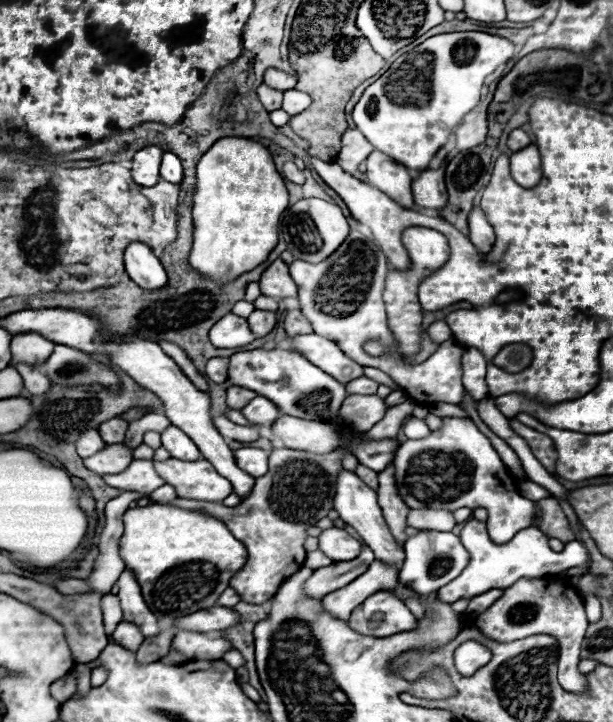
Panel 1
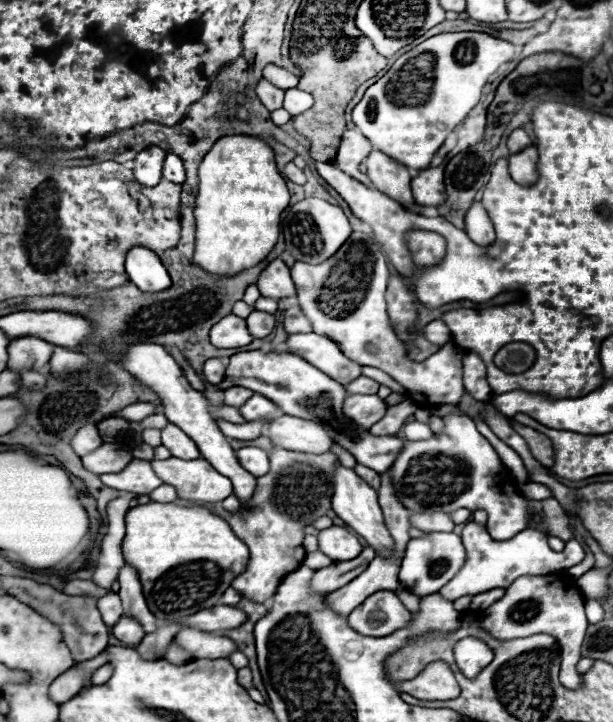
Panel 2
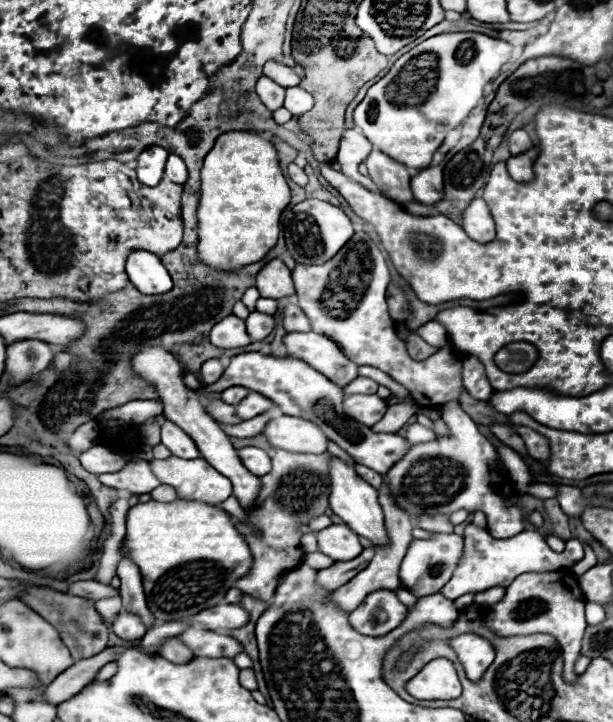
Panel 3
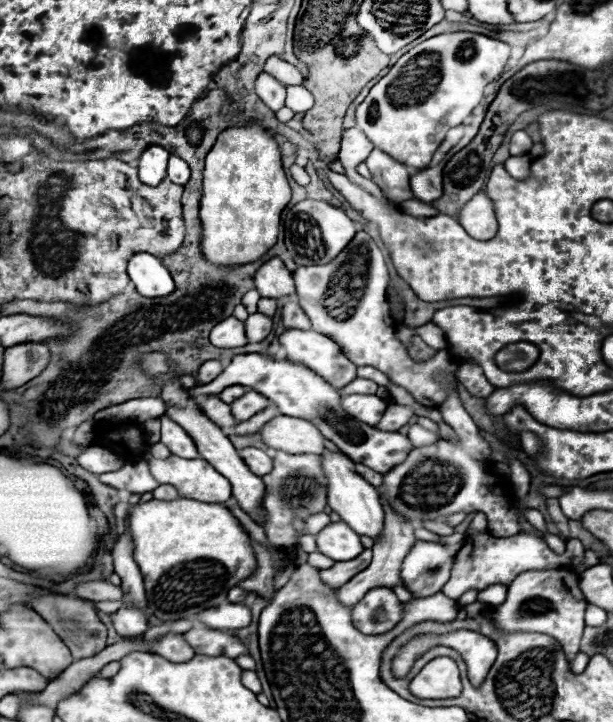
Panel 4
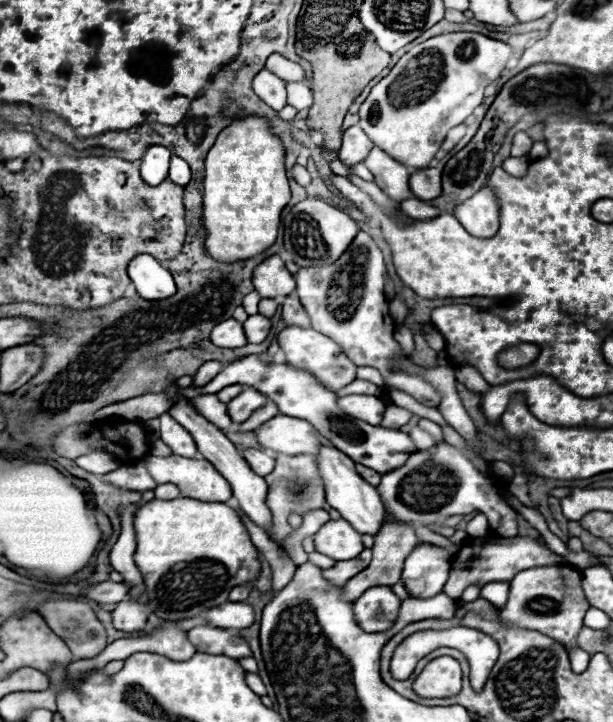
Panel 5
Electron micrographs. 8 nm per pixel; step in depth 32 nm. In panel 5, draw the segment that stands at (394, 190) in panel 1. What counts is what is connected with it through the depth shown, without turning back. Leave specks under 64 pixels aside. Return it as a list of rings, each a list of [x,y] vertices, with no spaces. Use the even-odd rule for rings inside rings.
[[[374,146],[364,160],[368,170],[374,174],[374,182],[392,198],[392,200],[404,200],[410,198],[412,192],[408,188],[408,168],[400,162],[392,160],[386,152],[382,152],[378,146]]]

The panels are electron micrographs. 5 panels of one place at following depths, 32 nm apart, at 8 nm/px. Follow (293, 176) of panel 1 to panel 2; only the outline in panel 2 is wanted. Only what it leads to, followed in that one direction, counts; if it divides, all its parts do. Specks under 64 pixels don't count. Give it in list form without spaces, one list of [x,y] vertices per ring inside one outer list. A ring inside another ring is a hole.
[[[286,164],[286,168],[284,168],[284,174],[292,180],[292,182],[296,182],[296,184],[300,184],[300,186],[304,186],[306,184],[306,176],[304,176],[304,172],[296,166],[296,164]]]

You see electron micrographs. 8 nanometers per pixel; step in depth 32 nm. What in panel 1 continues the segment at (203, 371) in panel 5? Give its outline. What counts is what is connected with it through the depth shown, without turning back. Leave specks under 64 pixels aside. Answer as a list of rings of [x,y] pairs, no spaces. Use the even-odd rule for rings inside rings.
[[[212,358],[206,362],[204,376],[214,384],[224,384],[226,382],[226,370],[228,370],[228,364],[224,358]]]

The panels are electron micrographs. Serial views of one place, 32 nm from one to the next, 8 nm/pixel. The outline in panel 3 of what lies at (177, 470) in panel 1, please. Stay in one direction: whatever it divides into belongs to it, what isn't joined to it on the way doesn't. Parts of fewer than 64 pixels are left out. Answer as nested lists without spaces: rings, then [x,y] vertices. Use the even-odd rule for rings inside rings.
[[[170,456],[166,460],[150,460],[150,468],[162,484],[176,488],[178,498],[220,504],[232,496],[230,480],[216,472],[204,458],[184,460]]]

